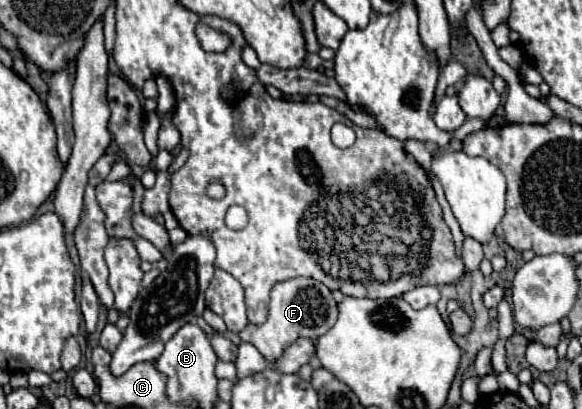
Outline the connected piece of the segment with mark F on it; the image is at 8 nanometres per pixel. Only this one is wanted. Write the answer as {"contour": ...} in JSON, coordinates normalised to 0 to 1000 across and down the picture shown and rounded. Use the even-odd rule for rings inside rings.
{"contour":[[[500,680],[486,689],[473,689],[462,729],[462,773],[452,792],[428,792],[411,826],[418,836],[431,836],[459,885],[479,875],[479,866],[507,831],[507,826],[548,826],[576,792],[579,743],[569,729],[569,709],[538,680]]]}

